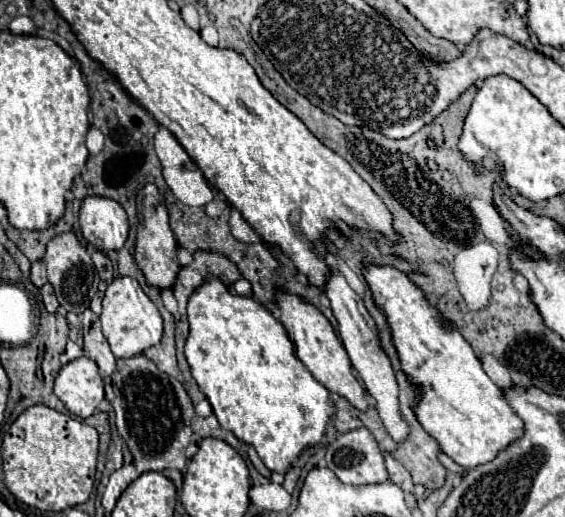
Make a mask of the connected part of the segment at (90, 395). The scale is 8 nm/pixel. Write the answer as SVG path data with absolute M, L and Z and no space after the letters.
M79 357L63 365L55 379L55 395L69 413L83 419L93 415L105 397L97 365L89 357Z

